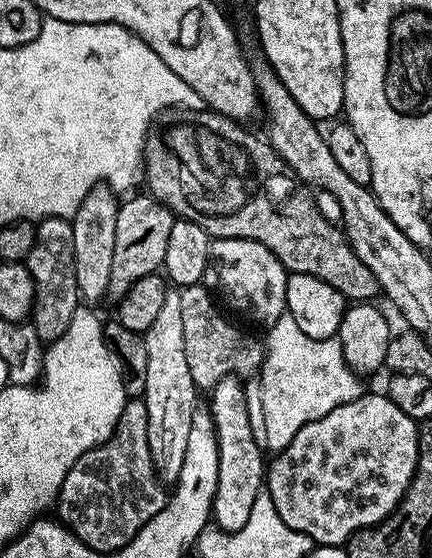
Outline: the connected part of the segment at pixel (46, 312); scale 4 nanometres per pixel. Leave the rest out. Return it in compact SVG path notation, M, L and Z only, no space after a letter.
M46 217L36 222L37 234L24 266L33 280L33 308L31 323L42 343L53 342L67 329L75 309L79 305L77 280L75 279L75 235L72 220L64 217Z

